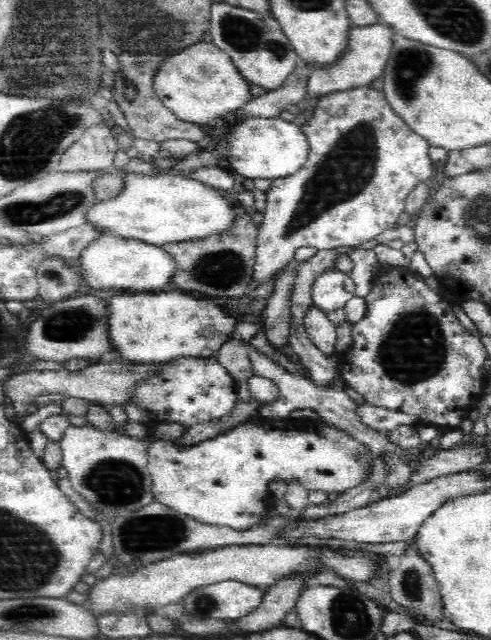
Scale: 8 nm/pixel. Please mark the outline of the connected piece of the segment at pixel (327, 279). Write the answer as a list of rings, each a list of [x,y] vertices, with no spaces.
[[[335,269],[328,270],[314,281],[312,306],[321,313],[342,309],[350,298],[355,297],[354,289],[349,275]]]

